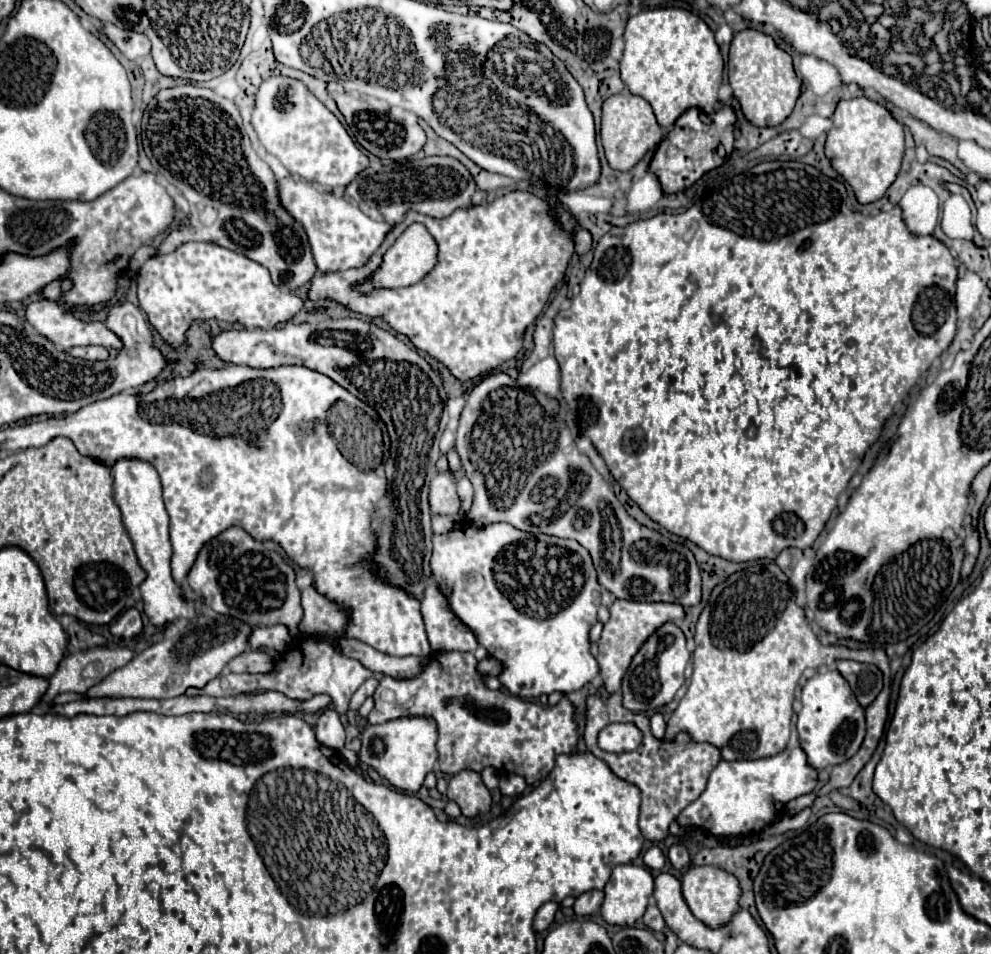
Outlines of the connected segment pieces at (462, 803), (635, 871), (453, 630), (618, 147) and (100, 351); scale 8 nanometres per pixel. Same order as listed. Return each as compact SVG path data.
M461 770L451 776L447 798L457 802L461 812L469 818L475 818L491 808L491 794L481 780L479 772Z
M619 864L613 868L605 886L601 916L609 924L633 926L645 914L649 896L653 894L653 876L649 868L635 864Z
M431 582L425 588L425 596L421 600L421 614L425 620L431 650L435 654L451 650L473 652L479 646L473 632L449 608L447 596L441 592L437 582Z
M617 94L605 100L601 118L601 142L613 170L631 170L651 148L663 140L663 128L657 124L647 100L633 94Z
M83 346L83 348L73 348L71 350L73 356L83 358L83 360L107 360L109 358L109 350L103 346Z

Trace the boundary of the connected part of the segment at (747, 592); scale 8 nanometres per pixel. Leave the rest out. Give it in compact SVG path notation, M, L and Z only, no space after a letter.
M775 562L739 570L713 588L697 620L693 676L685 696L667 720L665 738L671 740L677 732L687 732L695 742L715 744L725 760L775 756L789 742L793 692L803 670L817 664L829 666L843 658L877 664L885 676L885 686L873 704L867 706L867 736L861 748L845 764L833 766L821 794L847 788L873 756L887 722L891 694L889 658L883 648L851 650L841 644L823 646L807 622L805 610L795 604L795 594L785 572Z

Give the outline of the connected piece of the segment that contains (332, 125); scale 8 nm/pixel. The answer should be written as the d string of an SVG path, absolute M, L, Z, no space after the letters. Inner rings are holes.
M283 76L265 80L255 94L251 124L263 148L273 154L289 174L307 182L317 182L327 188L345 188L369 166L369 158L355 146L337 116L299 80ZM282 91L286 91L285 97L281 96ZM281 105L288 108L281 109Z

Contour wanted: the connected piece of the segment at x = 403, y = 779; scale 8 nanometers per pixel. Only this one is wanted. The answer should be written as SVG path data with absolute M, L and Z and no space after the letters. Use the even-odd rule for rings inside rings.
M405 716L397 720L389 720L377 726L367 726L361 734L363 748L359 752L359 758L375 768L381 776L385 776L397 790L403 792L417 792L431 768L437 762L437 724L429 716Z

